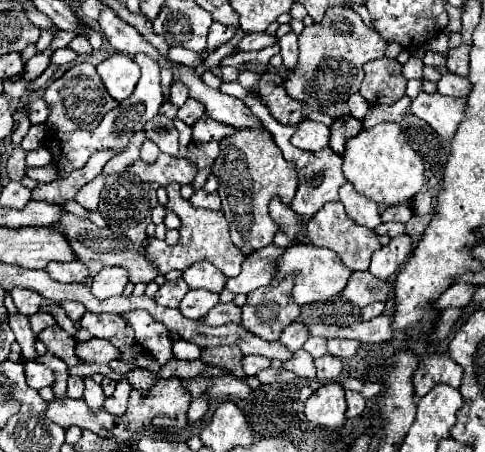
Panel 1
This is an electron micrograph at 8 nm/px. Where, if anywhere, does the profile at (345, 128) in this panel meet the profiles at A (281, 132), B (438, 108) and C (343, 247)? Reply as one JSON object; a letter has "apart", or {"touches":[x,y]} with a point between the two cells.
{"A":{"touches":[334,151]},"B":"apart","C":"apart"}

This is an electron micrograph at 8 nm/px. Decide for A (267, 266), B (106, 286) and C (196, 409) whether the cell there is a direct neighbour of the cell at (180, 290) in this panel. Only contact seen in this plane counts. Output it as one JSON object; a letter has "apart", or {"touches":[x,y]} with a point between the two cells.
{"A":"apart","B":"apart","C":"apart"}

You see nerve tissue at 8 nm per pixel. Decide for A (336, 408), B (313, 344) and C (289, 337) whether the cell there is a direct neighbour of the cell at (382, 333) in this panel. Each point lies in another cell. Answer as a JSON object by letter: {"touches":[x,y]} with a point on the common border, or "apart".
{"A":"apart","B":{"touches":[319,336]},"C":{"touches":[308,329]}}

